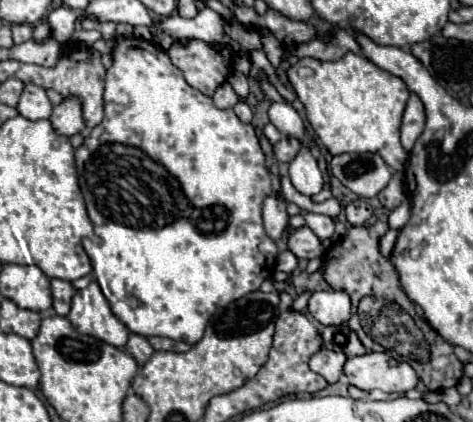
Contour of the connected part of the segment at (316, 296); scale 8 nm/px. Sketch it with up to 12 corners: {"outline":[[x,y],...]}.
{"outline":[[316,290],[310,316],[322,326],[344,324],[352,316],[350,296]]}

